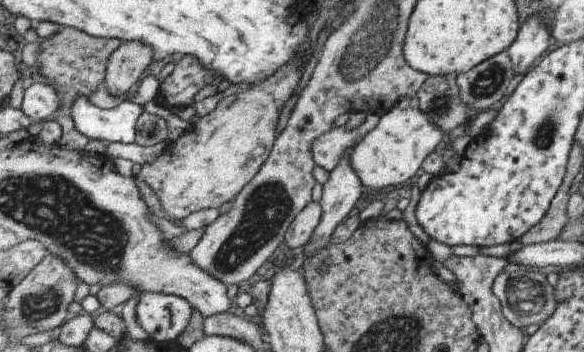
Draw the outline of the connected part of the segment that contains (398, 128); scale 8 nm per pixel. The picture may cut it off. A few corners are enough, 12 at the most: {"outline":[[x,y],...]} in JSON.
{"outline":[[392,107],[354,146],[372,190],[408,184],[446,134],[423,109]]}

